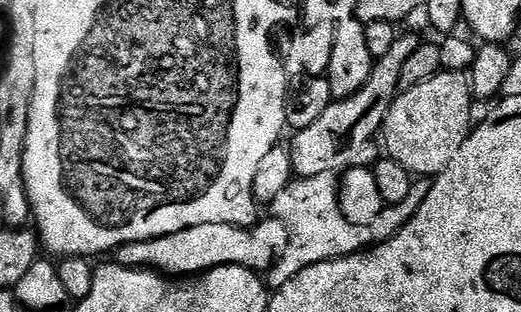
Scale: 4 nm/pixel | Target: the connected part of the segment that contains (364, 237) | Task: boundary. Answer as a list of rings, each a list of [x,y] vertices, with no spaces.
[[[336,172],[317,173],[317,177],[292,178],[290,183],[273,197],[269,211],[276,219],[280,219],[287,230],[287,248],[276,261],[275,266],[266,272],[265,282],[268,288],[274,289],[285,285],[301,269],[309,269],[309,265],[324,263],[330,259],[340,259],[366,251],[380,243],[393,238],[406,223],[421,209],[421,201],[429,197],[432,180],[419,177],[412,182],[409,197],[400,203],[384,206],[382,213],[369,225],[353,225],[341,213],[339,208],[339,179]]]

